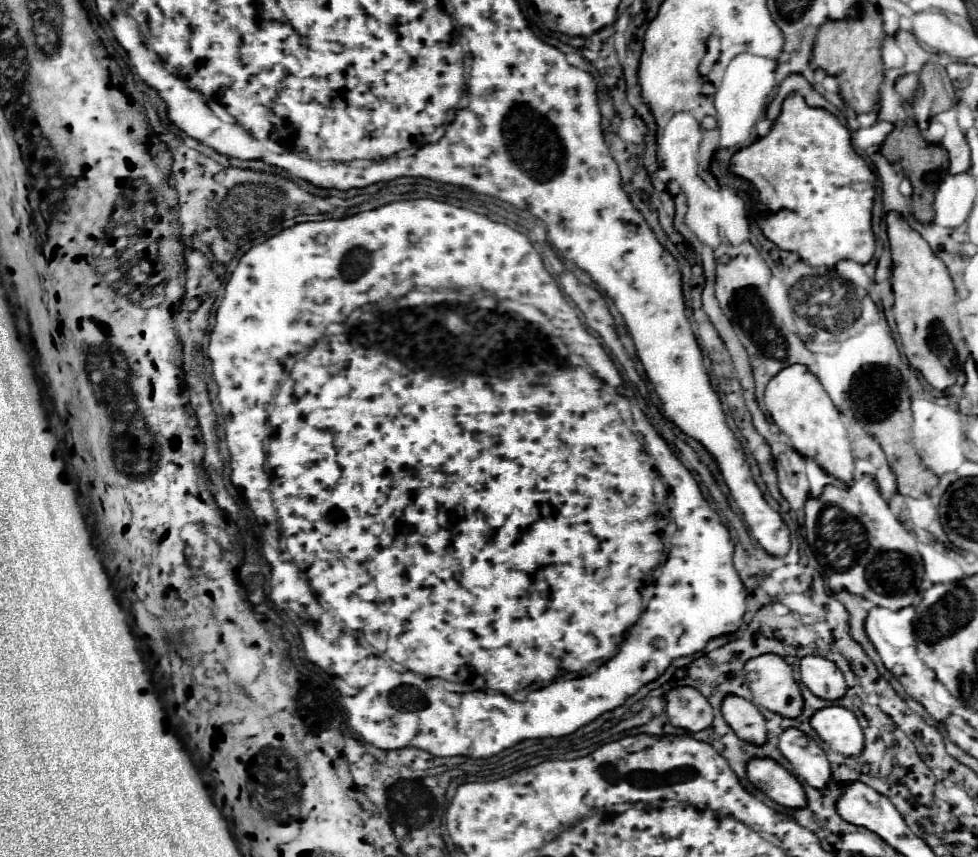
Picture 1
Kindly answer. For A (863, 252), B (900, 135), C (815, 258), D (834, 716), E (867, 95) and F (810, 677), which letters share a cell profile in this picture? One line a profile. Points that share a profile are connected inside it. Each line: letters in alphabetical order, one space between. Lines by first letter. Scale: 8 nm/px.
A C
B
D
E
F

